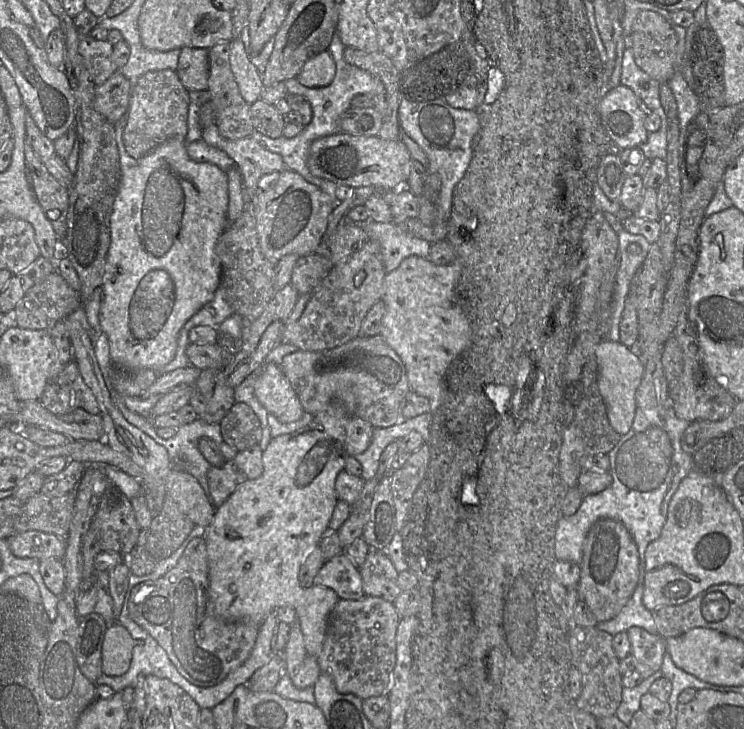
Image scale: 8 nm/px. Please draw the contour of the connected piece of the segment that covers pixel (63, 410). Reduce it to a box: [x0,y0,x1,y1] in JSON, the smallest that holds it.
[37,359,100,415]

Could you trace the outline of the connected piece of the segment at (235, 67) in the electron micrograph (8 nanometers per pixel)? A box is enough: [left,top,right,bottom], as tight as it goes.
[226,39,263,105]

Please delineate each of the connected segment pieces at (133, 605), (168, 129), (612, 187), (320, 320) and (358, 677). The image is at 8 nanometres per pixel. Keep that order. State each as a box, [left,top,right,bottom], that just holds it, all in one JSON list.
[[128,537,259,688],[94,71,190,161],[596,154,626,203],[281,241,385,352],[317,596,400,700]]

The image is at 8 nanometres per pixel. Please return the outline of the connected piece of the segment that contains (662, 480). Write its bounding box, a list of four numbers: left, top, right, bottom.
[555,403,693,637]

